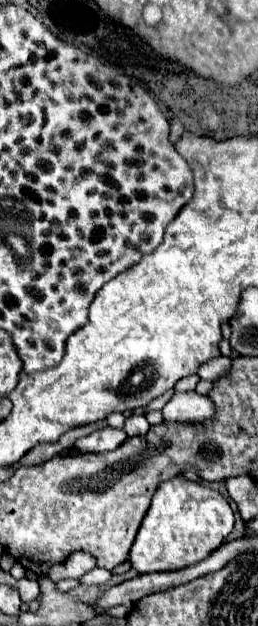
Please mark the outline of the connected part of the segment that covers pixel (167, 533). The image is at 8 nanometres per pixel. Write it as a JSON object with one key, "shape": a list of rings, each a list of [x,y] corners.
{"shape":[[[176,476],[160,484],[156,490],[128,560],[140,574],[180,570],[198,564],[218,546],[222,546],[232,528],[234,512],[220,492],[212,490],[208,484],[190,482],[184,476]]]}

